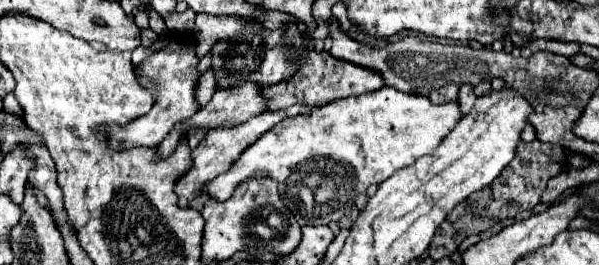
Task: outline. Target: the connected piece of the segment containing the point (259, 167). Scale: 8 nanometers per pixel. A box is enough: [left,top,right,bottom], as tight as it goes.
[201,86,459,226]

